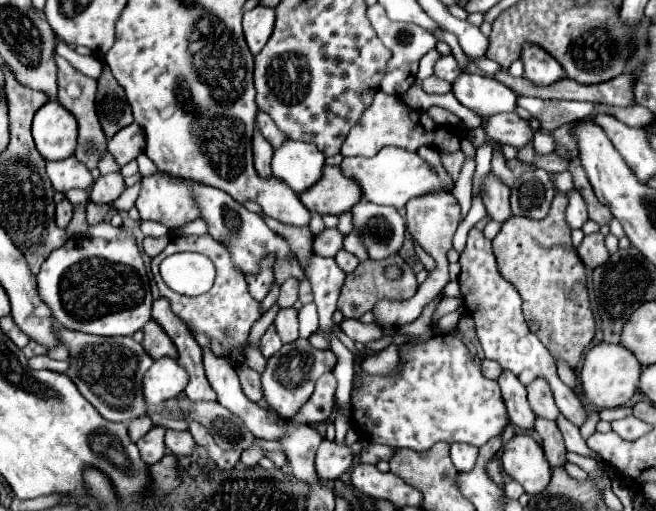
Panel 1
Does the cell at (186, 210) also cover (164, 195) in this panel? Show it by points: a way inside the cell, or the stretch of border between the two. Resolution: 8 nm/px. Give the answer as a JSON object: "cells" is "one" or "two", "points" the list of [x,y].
{"cells":"one","points":[[186,205]]}

